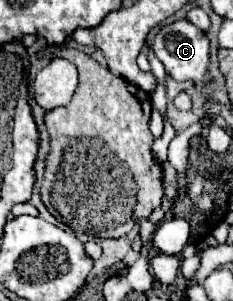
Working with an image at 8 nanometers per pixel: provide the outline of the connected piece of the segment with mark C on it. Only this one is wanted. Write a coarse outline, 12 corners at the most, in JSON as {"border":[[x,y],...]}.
{"border":[[189,20],[161,28],[153,52],[177,80],[207,82],[209,40]]}

